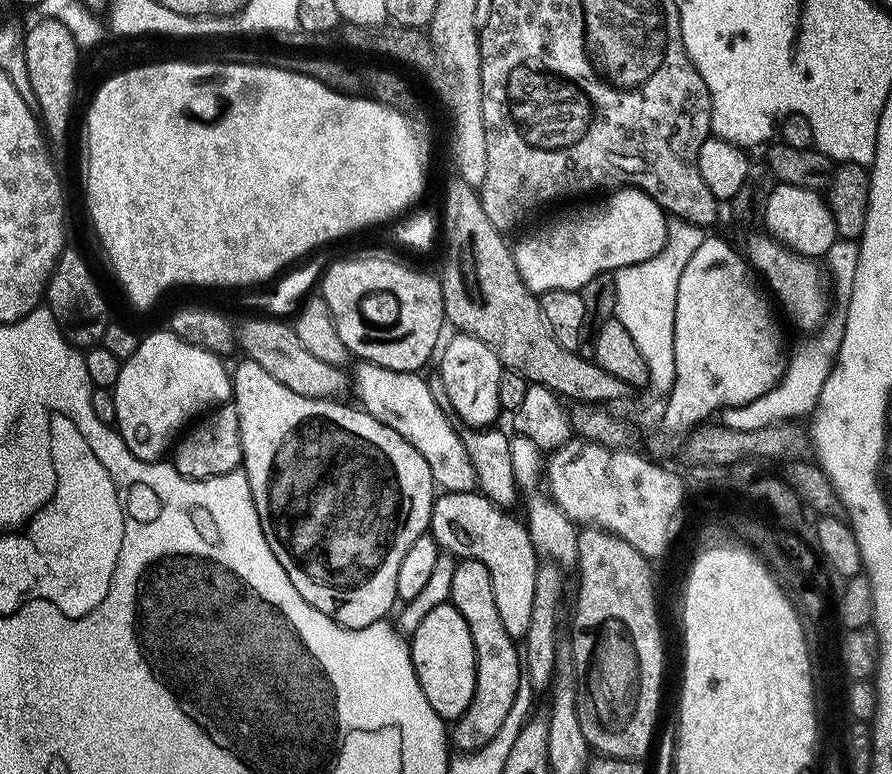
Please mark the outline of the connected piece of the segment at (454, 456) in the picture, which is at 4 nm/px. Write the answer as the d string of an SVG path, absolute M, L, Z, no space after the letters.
M363 361L360 367L362 367L363 409L411 442L430 466L435 481L440 482L443 478L444 468L450 460L462 463L467 461L459 433L455 431L451 419L448 420L434 398L427 382L422 378L423 375L392 371L368 361Z

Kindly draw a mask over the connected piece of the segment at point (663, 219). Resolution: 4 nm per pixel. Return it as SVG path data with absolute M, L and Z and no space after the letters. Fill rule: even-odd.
M629 187L613 191L600 199L604 198L589 208L576 208L573 212L562 213L557 220L542 225L537 232L522 237L514 244L512 257L516 260L518 274L522 274L522 282L529 290L537 294L579 290L598 274L615 273L618 268L646 262L646 258L654 258L654 254L662 250L668 241L669 217L660 204L654 202L654 198L647 196L641 188Z

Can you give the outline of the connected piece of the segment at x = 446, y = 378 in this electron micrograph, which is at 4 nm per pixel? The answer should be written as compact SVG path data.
M453 333L452 338L443 345L438 361L440 360L440 380L444 386L446 396L458 414L459 421L467 427L483 429L491 427L498 414L501 415L500 407L500 380L504 373L504 367L497 357L496 352L490 350L481 339L464 333Z

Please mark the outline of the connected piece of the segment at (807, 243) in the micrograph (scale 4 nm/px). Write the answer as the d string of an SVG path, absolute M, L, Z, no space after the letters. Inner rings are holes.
M777 183L776 189L770 194L770 202L766 204L763 227L767 235L773 236L779 244L813 258L827 257L830 246L834 246L838 239L827 199L821 193L802 186Z

